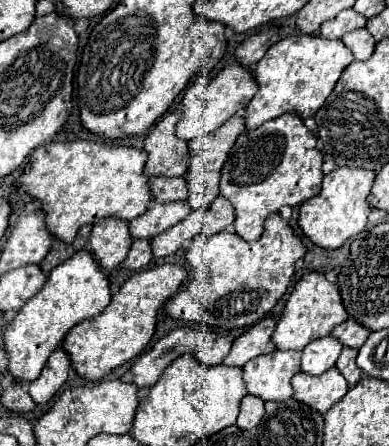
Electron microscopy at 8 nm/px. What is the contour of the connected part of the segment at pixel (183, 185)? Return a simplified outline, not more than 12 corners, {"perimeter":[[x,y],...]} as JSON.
{"perimeter":[[149,178],[155,202],[187,198],[187,182],[179,178]]}

